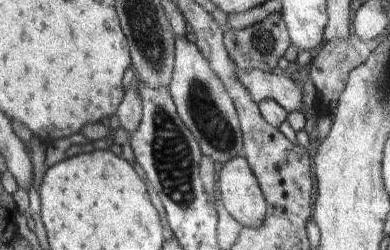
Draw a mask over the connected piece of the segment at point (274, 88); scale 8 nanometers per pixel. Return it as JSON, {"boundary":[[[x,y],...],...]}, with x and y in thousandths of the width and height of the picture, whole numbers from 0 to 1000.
{"boundary":[[[608,260],[600,284],[628,364],[638,368],[654,408],[697,396],[718,412],[736,452],[772,440],[769,428],[777,428],[774,364],[738,308],[662,276],[621,280]]]}

